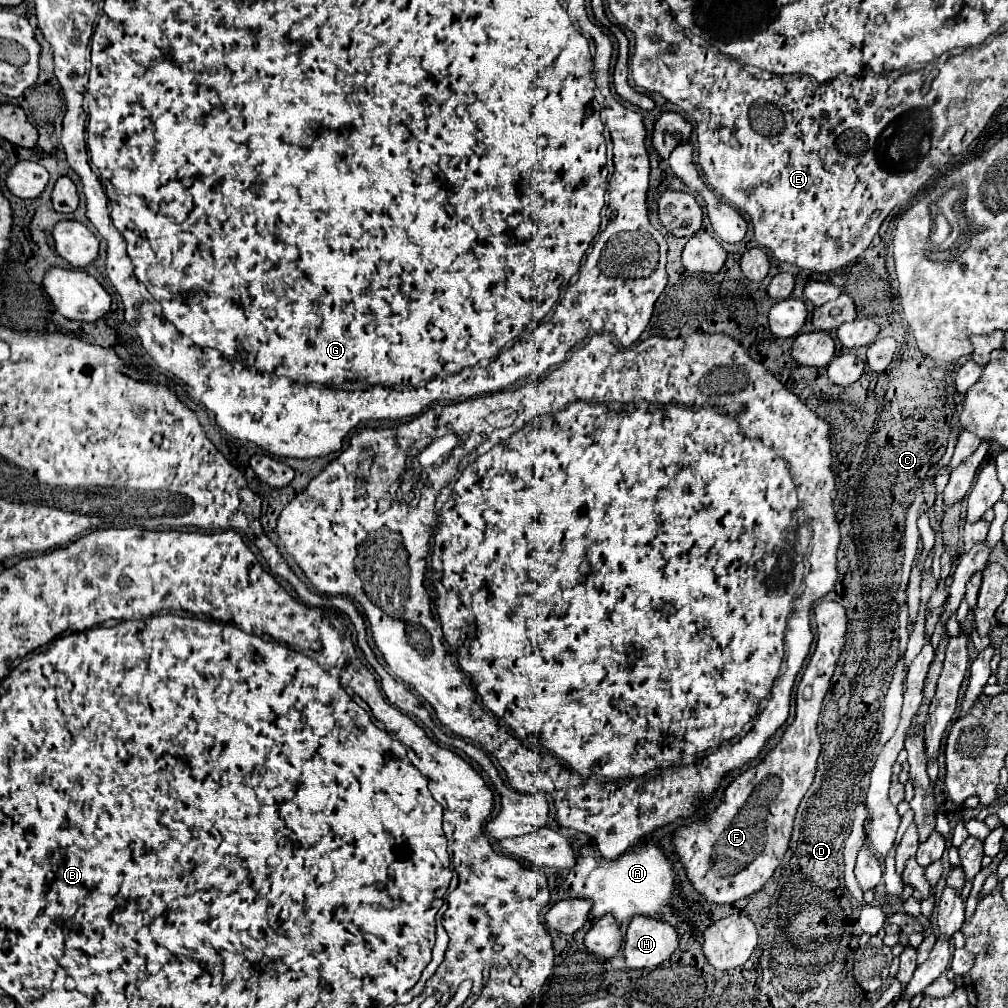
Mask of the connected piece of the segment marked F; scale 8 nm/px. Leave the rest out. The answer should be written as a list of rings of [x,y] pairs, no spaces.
[[[820,601],[814,609],[816,613],[816,623],[818,623],[818,643],[816,651],[810,657],[810,663],[802,675],[802,681],[798,683],[798,693],[796,693],[796,717],[792,725],[784,731],[782,741],[768,751],[768,755],[754,767],[748,767],[742,771],[738,777],[728,783],[724,789],[724,797],[720,805],[710,813],[706,813],[702,819],[696,819],[688,825],[678,827],[672,833],[672,849],[685,868],[686,875],[694,889],[712,903],[734,903],[742,897],[748,897],[756,893],[776,871],[776,867],[782,863],[784,853],[788,851],[788,841],[792,835],[792,823],[796,809],[808,791],[808,787],[814,781],[814,771],[816,771],[816,759],[820,755],[820,741],[818,741],[818,717],[820,717],[820,707],[822,699],[828,693],[830,687],[830,677],[834,673],[836,661],[840,657],[840,651],[844,647],[844,635],[846,635],[846,613],[844,607],[836,601]]]

